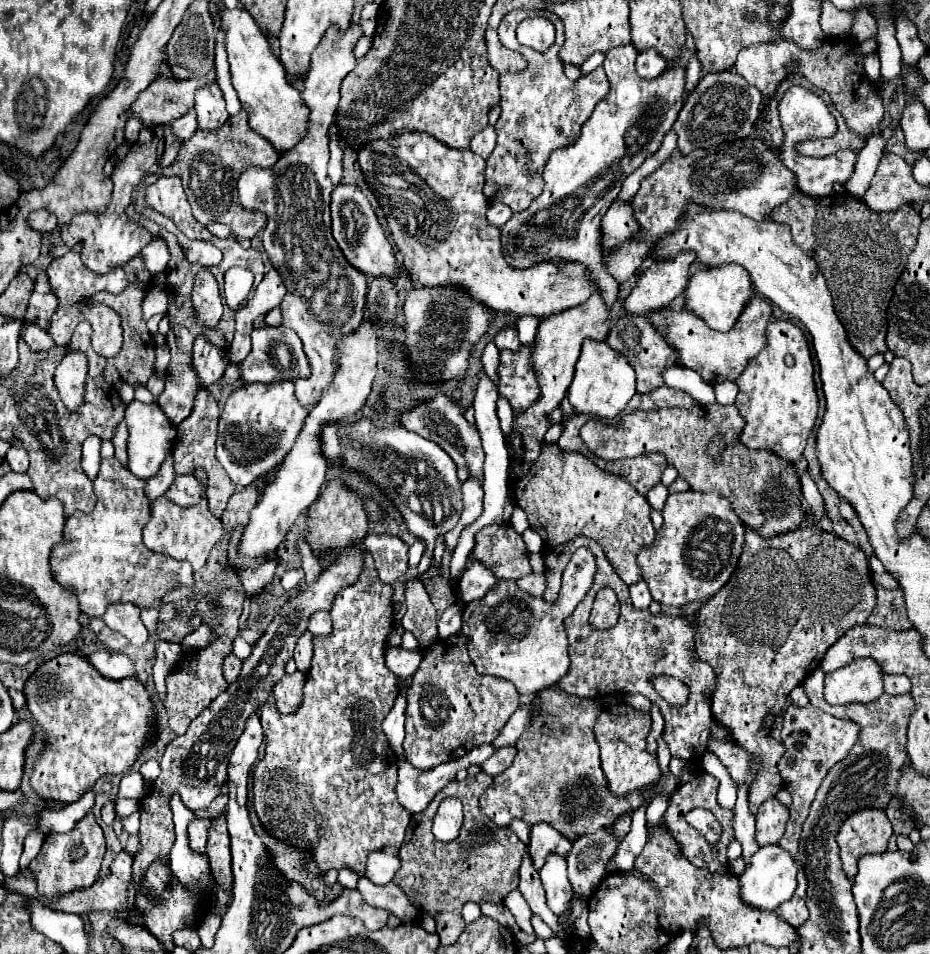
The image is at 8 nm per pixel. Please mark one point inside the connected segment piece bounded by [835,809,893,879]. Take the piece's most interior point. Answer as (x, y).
(869, 830)

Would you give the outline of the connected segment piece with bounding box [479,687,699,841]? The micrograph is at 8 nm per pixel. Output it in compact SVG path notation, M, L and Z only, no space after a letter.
M557 687L539 691L533 697L533 703L539 705L539 711L527 731L517 739L517 755L511 767L495 775L493 783L479 797L481 813L497 827L509 827L515 817L523 819L527 825L545 821L551 823L551 827L555 827L563 837L575 841L583 835L595 833L597 829L615 825L619 817L651 803L659 789L673 795L673 791L695 775L693 763L697 765L699 761L691 759L683 769L683 777L669 773L657 785L645 785L625 797L617 797L607 787L607 779L599 763L599 745L593 735L593 725L601 713L601 705L591 699L571 697Z

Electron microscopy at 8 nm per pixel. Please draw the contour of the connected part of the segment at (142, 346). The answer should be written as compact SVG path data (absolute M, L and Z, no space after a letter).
M129 285L125 291L113 295L113 293L95 293L93 297L89 297L87 301L101 301L101 303L107 303L111 305L115 311L119 311L121 315L121 323L123 323L123 347L119 351L119 355L107 359L109 365L117 367L121 379L125 383L135 383L135 385L145 385L147 379L155 373L153 371L153 361L155 361L155 343L153 343L153 337L149 335L147 331L147 325L143 321L143 315L141 315L141 301L143 301L143 289L137 287L137 285Z

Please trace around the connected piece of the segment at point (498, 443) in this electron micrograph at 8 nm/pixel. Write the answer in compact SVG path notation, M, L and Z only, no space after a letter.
M481 373L481 381L479 381L479 387L477 387L477 393L475 393L475 403L473 403L473 407L475 407L475 421L477 421L475 425L477 425L477 431L479 431L479 435L481 435L481 443L483 443L483 451L485 451L485 465L483 465L483 475L485 475L485 477L483 477L483 491L485 491L485 497L483 497L483 513L481 513L481 515L469 525L469 527L465 527L465 529L461 531L459 543L457 543L457 547L455 547L455 551L453 551L453 559L451 559L451 575L453 575L453 577L461 573L463 565L465 565L465 561L467 561L467 555L469 555L469 551L473 549L473 547L471 547L471 537L473 537L479 529L483 529L483 527L487 527L487 525L491 525L491 523L495 523L495 521L499 521L501 525L507 525L509 519L511 519L513 507L515 507L515 503L513 503L513 499L511 499L509 485L507 485L509 457L507 457L505 437L503 437L503 431L501 431L501 425L499 425L499 417L497 417L495 401L497 401L497 387L489 381L489 377L487 377L485 373Z

